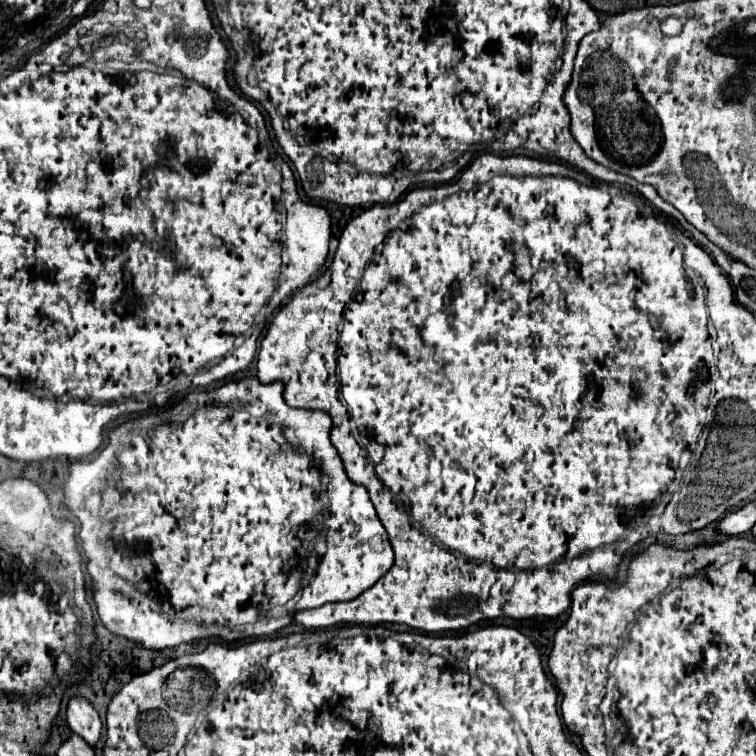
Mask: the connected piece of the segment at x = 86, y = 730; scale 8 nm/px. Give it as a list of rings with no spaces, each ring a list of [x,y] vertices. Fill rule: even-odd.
[[[73,697],[67,705],[67,723],[73,733],[83,737],[91,747],[97,745],[101,737],[101,719],[97,711],[91,707],[91,703],[83,697]]]

